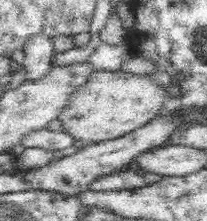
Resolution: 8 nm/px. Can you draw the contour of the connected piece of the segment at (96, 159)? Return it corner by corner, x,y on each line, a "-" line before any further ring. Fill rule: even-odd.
154,118
142,127
116,139
109,139
100,143
87,144
73,155
63,158
53,158
50,163
39,168
20,168
18,173
29,184
30,190
54,191
69,197
78,197
84,191
90,191
90,185
96,178
104,177
113,171
122,170
129,166
136,155
143,151
157,148
169,142
170,135
182,126
184,121
176,118

